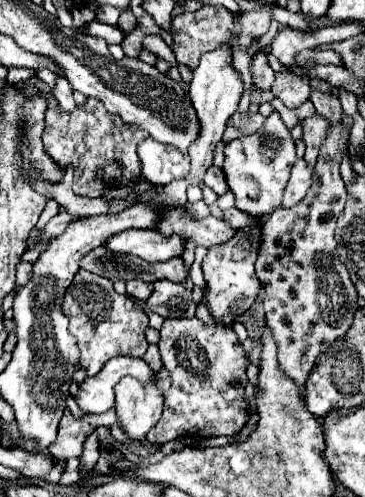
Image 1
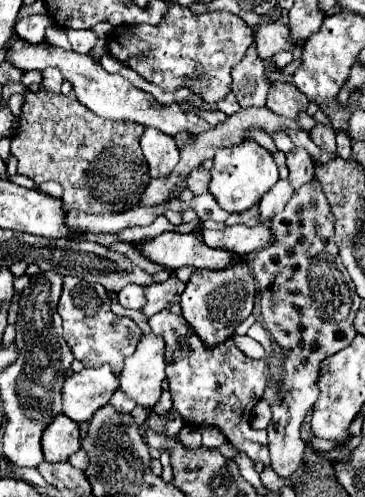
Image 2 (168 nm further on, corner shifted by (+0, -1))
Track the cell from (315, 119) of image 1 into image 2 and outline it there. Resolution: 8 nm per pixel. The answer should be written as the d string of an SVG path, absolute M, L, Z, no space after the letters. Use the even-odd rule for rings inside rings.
M297 148L295 152L287 154L287 170L289 170L289 184L293 186L293 190L301 188L303 184L313 180L313 160L309 158L309 154L303 148Z

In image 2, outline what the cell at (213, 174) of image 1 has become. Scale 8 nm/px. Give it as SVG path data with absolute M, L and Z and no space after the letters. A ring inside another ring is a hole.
M195 168L191 174L189 174L189 178L187 178L187 188L195 194L195 196L199 196L199 194L203 194L203 192L207 192L207 186L209 186L209 170L205 170L205 168Z

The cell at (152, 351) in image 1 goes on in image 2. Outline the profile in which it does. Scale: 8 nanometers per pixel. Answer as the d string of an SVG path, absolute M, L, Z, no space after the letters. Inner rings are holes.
M143 334L133 356L125 360L125 368L119 376L121 390L125 390L139 406L153 408L161 396L161 384L165 380L165 340L155 334Z

